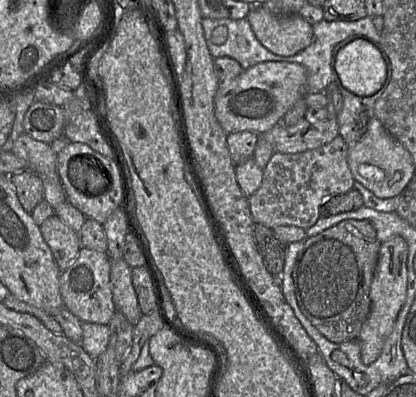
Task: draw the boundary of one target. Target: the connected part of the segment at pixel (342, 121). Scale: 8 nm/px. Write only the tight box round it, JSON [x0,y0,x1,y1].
[333,78,386,145]

